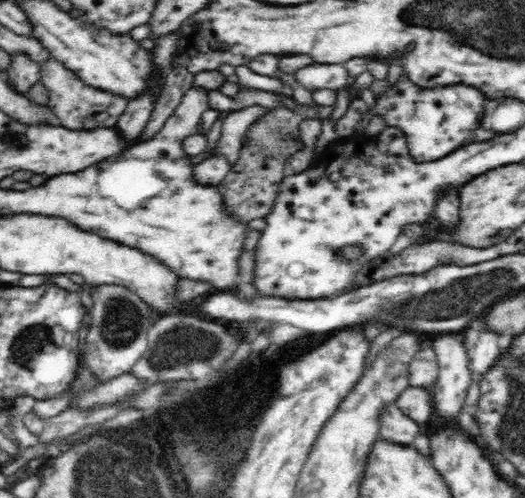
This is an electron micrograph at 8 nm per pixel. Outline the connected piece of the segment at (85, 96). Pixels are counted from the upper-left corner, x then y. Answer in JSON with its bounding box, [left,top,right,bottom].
[40,58,128,130]

